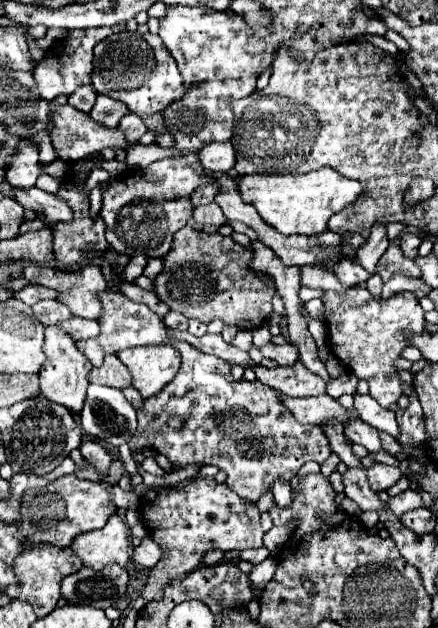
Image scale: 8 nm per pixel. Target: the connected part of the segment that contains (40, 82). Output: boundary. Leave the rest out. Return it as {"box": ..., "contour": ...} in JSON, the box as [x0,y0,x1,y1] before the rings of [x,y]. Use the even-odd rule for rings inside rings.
{"box":[34,25,126,101],"contour":[[[112,25],[112,27],[88,27],[88,29],[72,29],[68,39],[60,39],[54,43],[54,47],[50,47],[50,51],[46,53],[46,57],[40,61],[40,65],[34,69],[34,81],[38,87],[38,94],[42,99],[52,101],[60,93],[72,93],[76,91],[78,85],[90,83],[90,73],[94,69],[92,65],[92,49],[98,41],[102,41],[104,37],[124,31],[126,25]]]}

